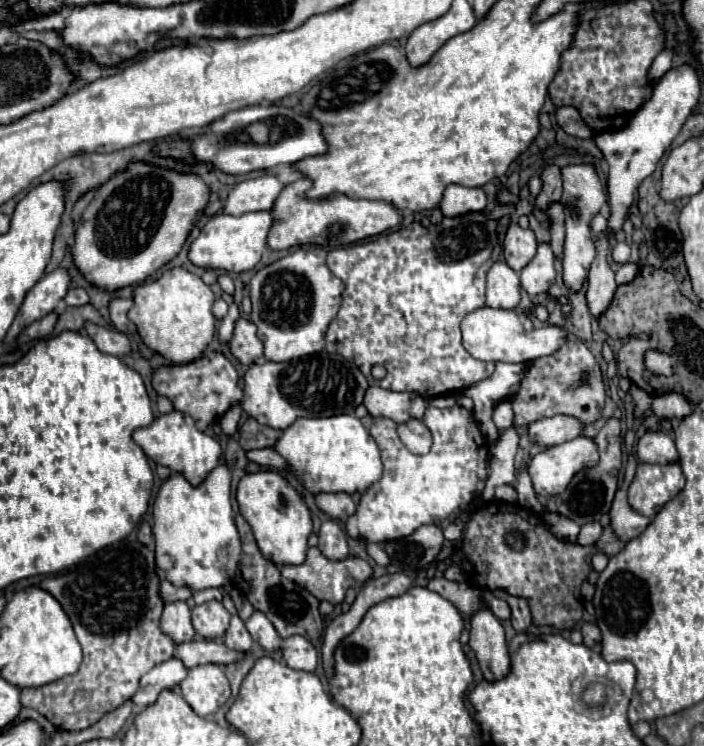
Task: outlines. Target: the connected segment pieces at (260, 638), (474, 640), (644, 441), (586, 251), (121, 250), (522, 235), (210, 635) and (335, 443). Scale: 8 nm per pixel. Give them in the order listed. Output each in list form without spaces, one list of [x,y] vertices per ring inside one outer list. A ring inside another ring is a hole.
[[[254,611],[252,617],[246,621],[246,629],[248,633],[252,635],[252,639],[262,645],[266,651],[276,651],[280,649],[280,637],[272,625],[272,621],[264,615],[264,613],[258,613]]]
[[[488,605],[472,615],[470,627],[470,647],[476,653],[478,665],[486,681],[498,681],[510,673],[510,655],[506,647],[504,627],[494,617]]]
[[[644,433],[638,439],[636,455],[638,455],[638,461],[644,461],[644,463],[666,465],[666,463],[678,461],[676,445],[666,433]]]
[[[566,165],[561,168],[563,181],[563,195],[561,203],[565,210],[565,242],[564,257],[562,257],[562,279],[564,285],[578,293],[582,289],[582,283],[586,281],[590,263],[596,257],[596,249],[594,249],[594,233],[590,231],[590,219],[602,209],[602,205],[606,203],[606,193],[604,187],[600,183],[600,177],[594,169],[594,165]]]
[[[140,161],[130,163],[126,171],[116,173],[108,183],[98,189],[98,193],[82,213],[82,223],[78,223],[76,227],[72,245],[74,265],[88,283],[104,291],[142,283],[180,253],[190,229],[208,205],[208,195],[208,187],[198,175],[180,175],[176,171]]]
[[[512,223],[508,227],[508,233],[504,237],[504,259],[506,263],[520,273],[536,255],[538,241],[530,229],[522,229],[518,223]]]
[[[208,601],[192,609],[192,625],[196,633],[204,639],[218,639],[226,633],[230,623],[230,613],[220,601]]]
[[[354,415],[296,419],[278,439],[274,449],[290,463],[298,481],[310,493],[364,493],[382,477],[380,449]]]

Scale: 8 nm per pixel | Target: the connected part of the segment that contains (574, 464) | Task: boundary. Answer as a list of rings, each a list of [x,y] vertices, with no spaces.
[[[576,437],[568,443],[548,447],[528,461],[528,475],[532,479],[534,491],[544,497],[562,493],[574,473],[582,467],[592,467],[598,463],[598,449],[592,439]]]

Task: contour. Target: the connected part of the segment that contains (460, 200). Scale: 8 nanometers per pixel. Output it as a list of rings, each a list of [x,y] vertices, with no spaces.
[[[448,185],[440,201],[440,211],[446,217],[456,217],[468,211],[484,211],[486,205],[488,205],[488,199],[482,189]]]

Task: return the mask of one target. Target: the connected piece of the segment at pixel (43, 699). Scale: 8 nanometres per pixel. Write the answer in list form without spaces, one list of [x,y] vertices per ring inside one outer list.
[[[120,541],[110,545],[108,551],[86,559],[80,567],[42,579],[40,587],[62,605],[84,651],[78,673],[38,689],[20,691],[22,705],[36,709],[56,729],[88,729],[102,715],[128,701],[138,691],[140,677],[146,671],[174,655],[172,639],[160,631],[164,603],[158,595],[160,579],[154,553],[142,543]]]

